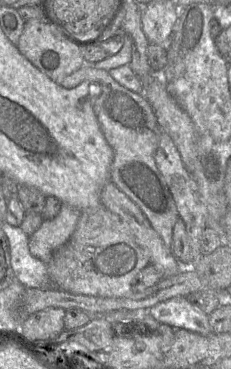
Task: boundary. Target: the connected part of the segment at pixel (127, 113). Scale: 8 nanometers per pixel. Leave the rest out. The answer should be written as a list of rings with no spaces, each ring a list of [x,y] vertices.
[[[87,65],[65,77],[60,85],[72,89],[85,81],[101,86],[101,94],[95,100],[93,109],[104,137],[114,151],[110,181],[141,209],[165,245],[171,247],[173,227],[180,217],[168,185],[155,162],[160,127],[151,104],[142,94],[120,85],[108,71]]]

